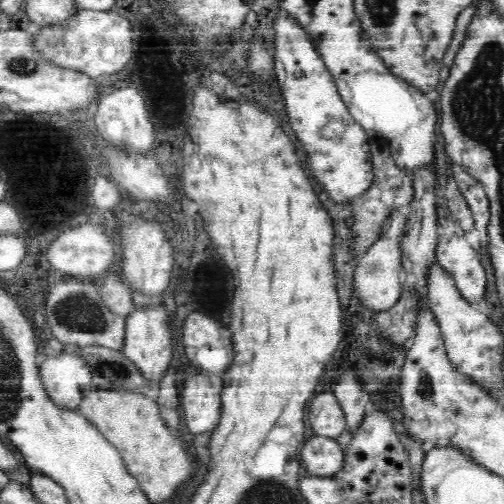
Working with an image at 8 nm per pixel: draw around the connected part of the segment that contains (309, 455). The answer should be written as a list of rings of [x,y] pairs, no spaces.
[[[314,435],[301,446],[300,459],[309,475],[334,478],[342,469],[344,453],[337,441]]]

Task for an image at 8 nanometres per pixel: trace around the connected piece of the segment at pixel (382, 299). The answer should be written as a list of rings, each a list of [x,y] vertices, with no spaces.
[[[408,207],[396,211],[389,219],[389,225],[382,236],[370,247],[357,261],[358,266],[354,268],[352,278],[352,290],[358,302],[372,312],[388,312],[396,306],[397,300],[401,297],[400,284],[402,278],[400,249],[398,240],[404,228],[404,216],[408,216]]]

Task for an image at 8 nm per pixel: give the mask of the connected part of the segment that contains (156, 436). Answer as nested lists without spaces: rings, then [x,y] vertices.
[[[94,388],[84,396],[77,412],[118,451],[126,471],[140,484],[140,490],[150,502],[162,502],[190,476],[189,456],[178,438],[164,427],[156,401],[141,392]]]

